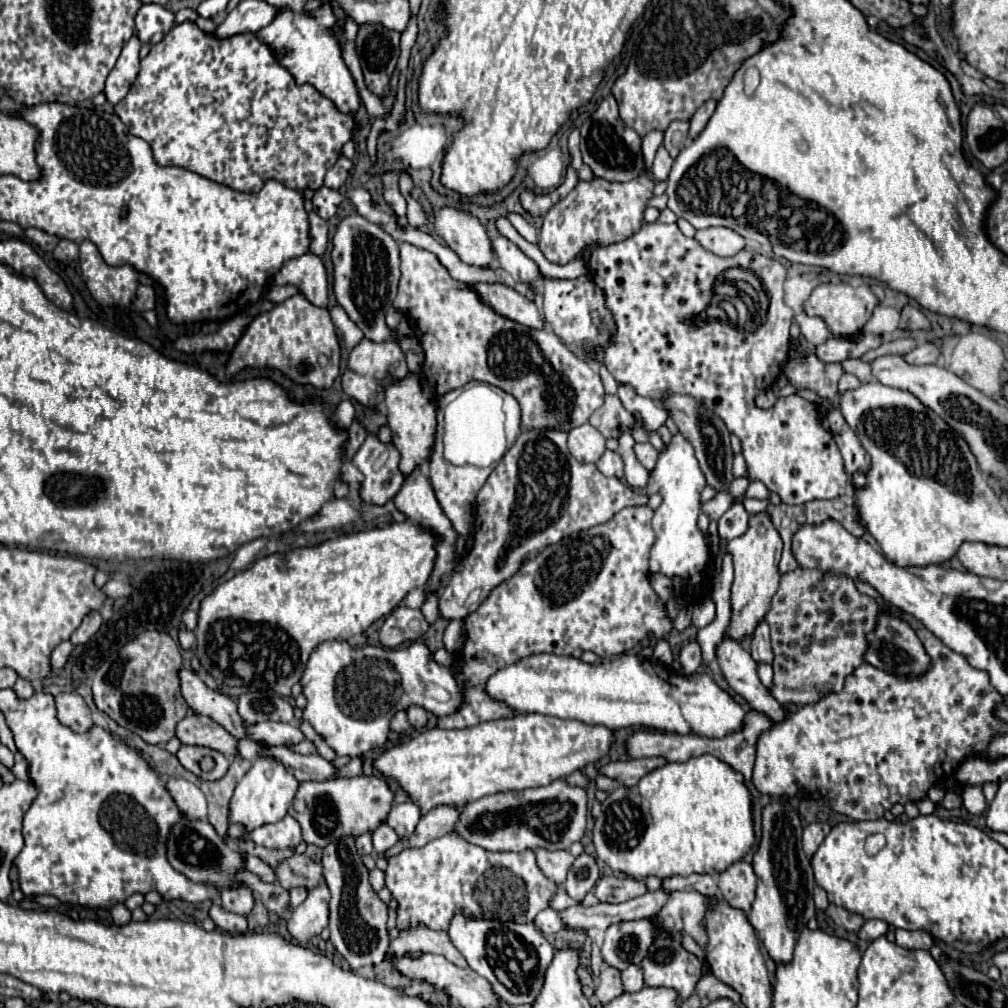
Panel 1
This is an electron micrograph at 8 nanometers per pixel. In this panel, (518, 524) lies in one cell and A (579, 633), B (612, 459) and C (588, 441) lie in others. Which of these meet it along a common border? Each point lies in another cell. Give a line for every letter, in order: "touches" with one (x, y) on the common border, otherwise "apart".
A: touches (549, 545)
B: touches (606, 475)
C: touches (573, 455)

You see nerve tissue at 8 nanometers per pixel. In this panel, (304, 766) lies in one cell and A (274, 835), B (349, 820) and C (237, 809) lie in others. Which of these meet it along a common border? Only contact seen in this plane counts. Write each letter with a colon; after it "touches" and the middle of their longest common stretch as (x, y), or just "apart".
A: apart
B: touches (318, 780)
C: touches (283, 765)

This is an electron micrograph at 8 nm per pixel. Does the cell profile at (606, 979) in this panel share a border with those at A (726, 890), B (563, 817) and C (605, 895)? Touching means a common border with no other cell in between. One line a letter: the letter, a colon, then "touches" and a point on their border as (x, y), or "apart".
A: apart
B: apart
C: apart

